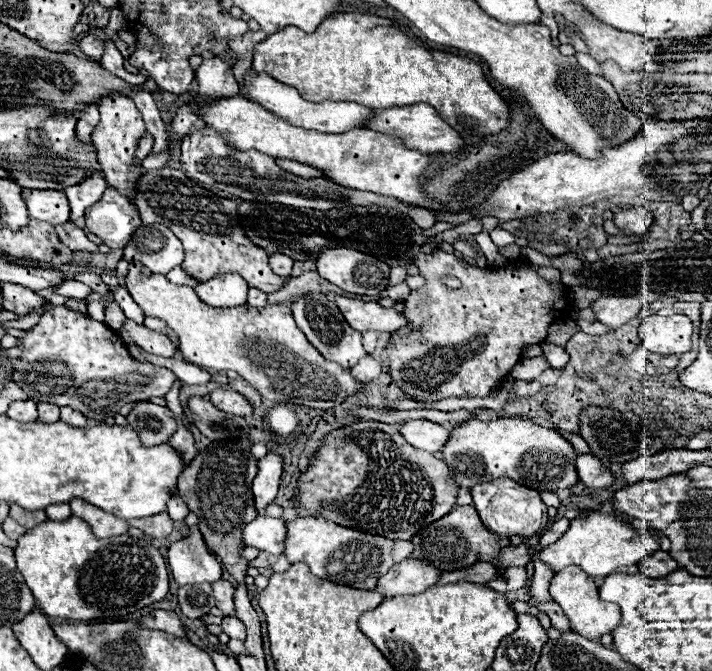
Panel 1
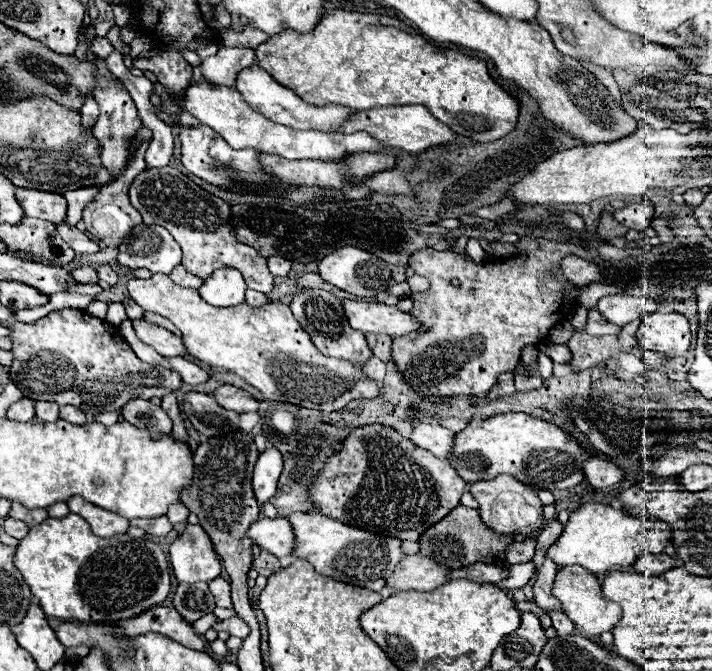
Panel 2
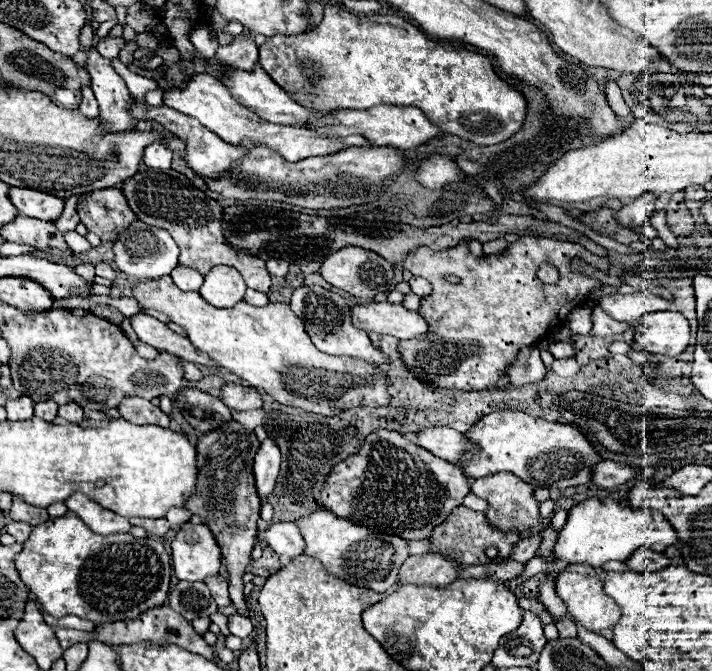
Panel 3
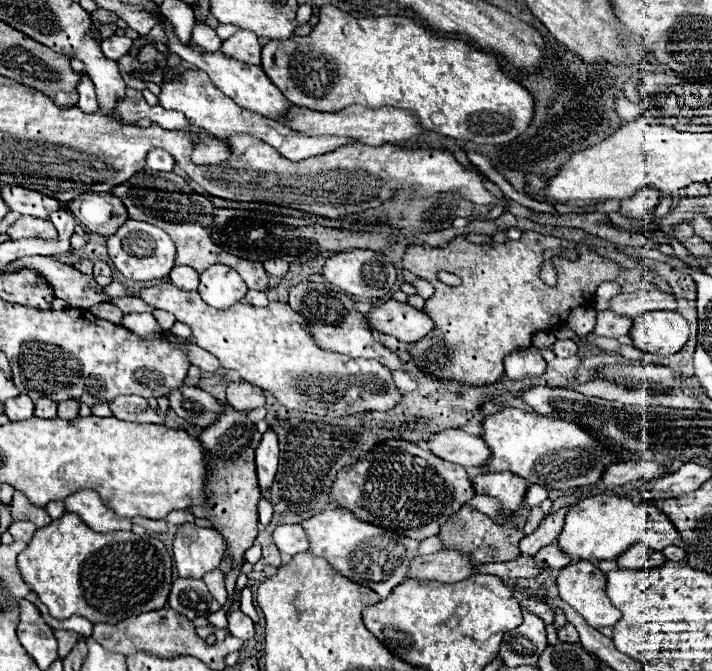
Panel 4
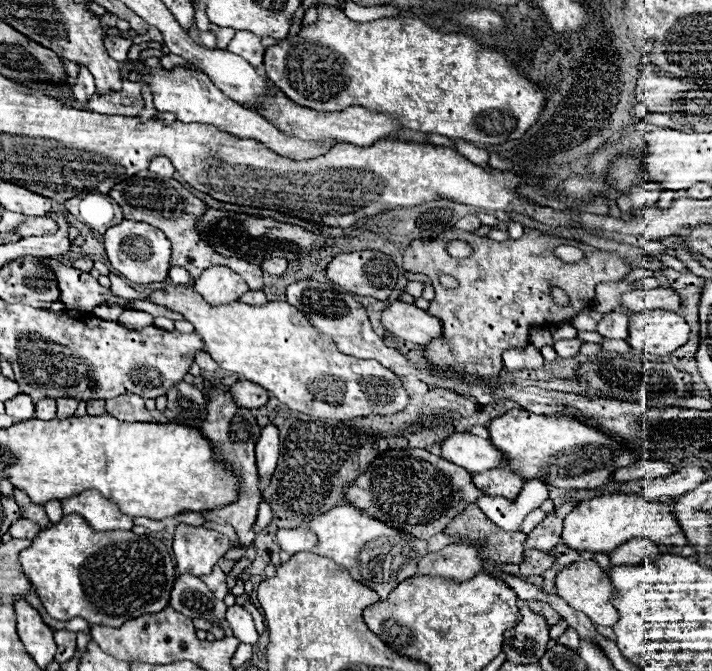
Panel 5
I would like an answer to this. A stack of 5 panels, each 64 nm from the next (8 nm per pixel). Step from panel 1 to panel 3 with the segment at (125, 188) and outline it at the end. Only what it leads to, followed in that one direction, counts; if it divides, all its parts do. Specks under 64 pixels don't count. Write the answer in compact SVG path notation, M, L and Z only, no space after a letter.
M86 56L88 74L92 78L92 90L100 104L100 118L104 132L124 132L134 130L136 122L130 118L126 106L130 104L130 92L122 78L116 74L112 62L108 58Z

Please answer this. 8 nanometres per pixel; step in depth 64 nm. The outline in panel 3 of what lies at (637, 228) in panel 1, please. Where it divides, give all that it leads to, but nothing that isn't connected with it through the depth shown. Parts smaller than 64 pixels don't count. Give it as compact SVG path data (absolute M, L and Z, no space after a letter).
M642 194L642 196L636 198L636 202L624 204L616 212L616 220L622 226L642 226L654 214L654 204L656 204L656 196L654 194Z

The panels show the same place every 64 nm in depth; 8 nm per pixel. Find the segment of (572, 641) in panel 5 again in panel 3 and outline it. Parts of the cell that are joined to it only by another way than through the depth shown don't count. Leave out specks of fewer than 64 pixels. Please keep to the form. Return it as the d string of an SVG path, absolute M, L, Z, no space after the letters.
M564 618L564 620L556 622L556 628L558 628L560 638L578 638L576 626L574 626L574 622L570 618Z

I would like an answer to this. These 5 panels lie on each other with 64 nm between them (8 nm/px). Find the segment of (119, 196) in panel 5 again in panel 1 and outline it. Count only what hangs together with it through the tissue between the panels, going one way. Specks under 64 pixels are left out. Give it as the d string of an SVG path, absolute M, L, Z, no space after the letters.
M164 166L160 170L142 172L132 202L144 224L164 224L178 236L186 256L182 268L198 282L206 282L214 278L214 274L238 272L250 288L258 288L266 294L276 292L286 282L286 278L280 278L270 270L268 254L244 238L242 226L238 226L236 202L208 192L192 182L182 170Z

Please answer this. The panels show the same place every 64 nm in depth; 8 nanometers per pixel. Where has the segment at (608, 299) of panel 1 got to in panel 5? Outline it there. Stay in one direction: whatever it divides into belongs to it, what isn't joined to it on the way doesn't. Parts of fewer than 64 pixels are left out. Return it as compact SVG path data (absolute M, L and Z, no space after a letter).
M654 288L654 290L634 290L620 298L630 312L642 310L670 310L678 312L682 306L682 298L672 288Z

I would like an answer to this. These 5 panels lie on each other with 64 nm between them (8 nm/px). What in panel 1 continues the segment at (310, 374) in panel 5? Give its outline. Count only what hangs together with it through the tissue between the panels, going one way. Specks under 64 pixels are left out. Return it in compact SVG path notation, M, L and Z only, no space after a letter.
M130 264L126 288L146 316L166 320L178 334L178 348L186 362L216 372L234 370L264 398L314 410L332 410L364 388L364 384L350 374L350 368L342 368L318 354L296 326L288 306L268 304L264 308L250 308L244 304L236 308L212 308L196 296L194 288L176 286L168 282L164 274L144 276L140 270L142 266Z

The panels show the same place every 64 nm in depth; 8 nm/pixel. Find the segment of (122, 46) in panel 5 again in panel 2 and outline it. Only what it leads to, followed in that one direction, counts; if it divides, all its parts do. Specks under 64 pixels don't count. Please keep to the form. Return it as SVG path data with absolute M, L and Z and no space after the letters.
M94 36L90 40L90 52L96 54L98 58L108 58L114 52L114 46L108 42L108 38L98 38Z

